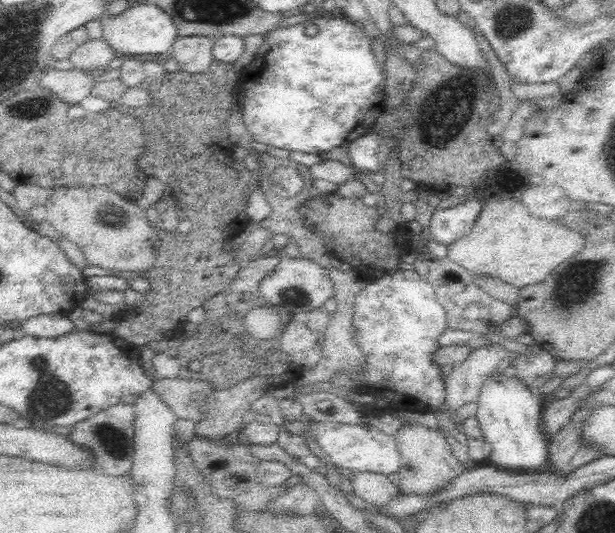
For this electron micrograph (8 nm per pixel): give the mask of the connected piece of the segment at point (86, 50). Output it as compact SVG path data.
M89 39L83 45L76 47L68 57L68 60L76 70L96 73L106 69L108 63L118 55L103 39L98 39L97 41Z

